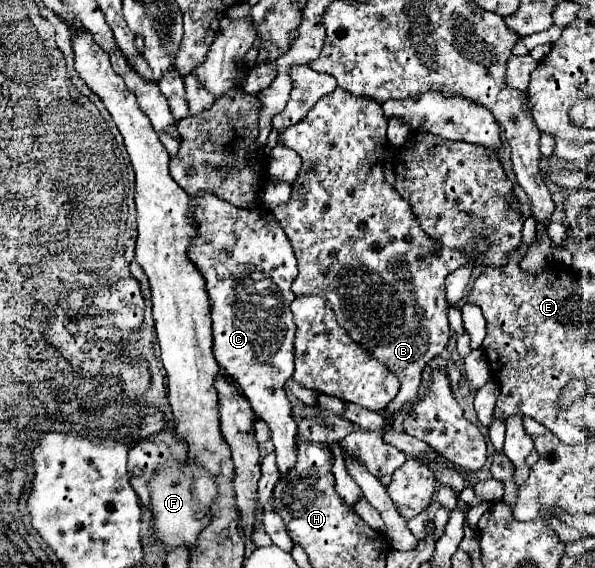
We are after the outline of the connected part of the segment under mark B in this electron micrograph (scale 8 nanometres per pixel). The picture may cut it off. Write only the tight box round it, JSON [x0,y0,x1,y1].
[273,87,469,477]

